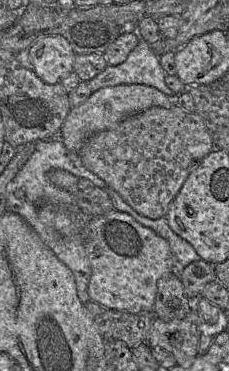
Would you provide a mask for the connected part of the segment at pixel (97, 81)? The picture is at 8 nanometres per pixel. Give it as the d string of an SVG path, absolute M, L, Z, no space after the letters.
M140 38L124 62L116 66L107 65L101 73L88 81L88 86L93 93L120 84L143 84L173 98L174 103L179 94L173 93L166 85L165 76L159 55L151 49L148 42Z

